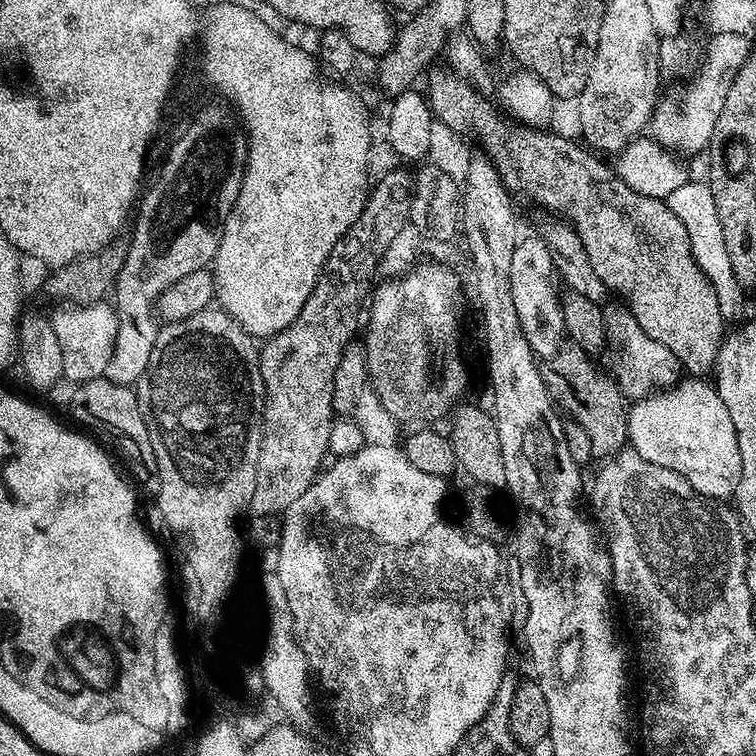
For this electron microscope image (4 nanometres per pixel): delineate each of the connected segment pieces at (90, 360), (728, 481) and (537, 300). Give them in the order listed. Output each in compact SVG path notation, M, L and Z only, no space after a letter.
M65 303L56 313L51 313L52 330L58 334L58 346L62 346L63 379L72 380L73 385L84 384L87 380L99 380L104 375L106 366L112 357L116 335L118 334L118 317L111 303L70 304Z
M684 378L672 387L633 403L628 411L628 444L646 462L674 470L694 486L694 490L709 501L735 497L742 478L742 454L738 450L738 434L734 430L730 412L715 387L702 378Z
M524 234L518 238L512 257L510 282L518 320L531 350L542 360L555 356L566 338L564 309L556 286L556 261L541 235Z

